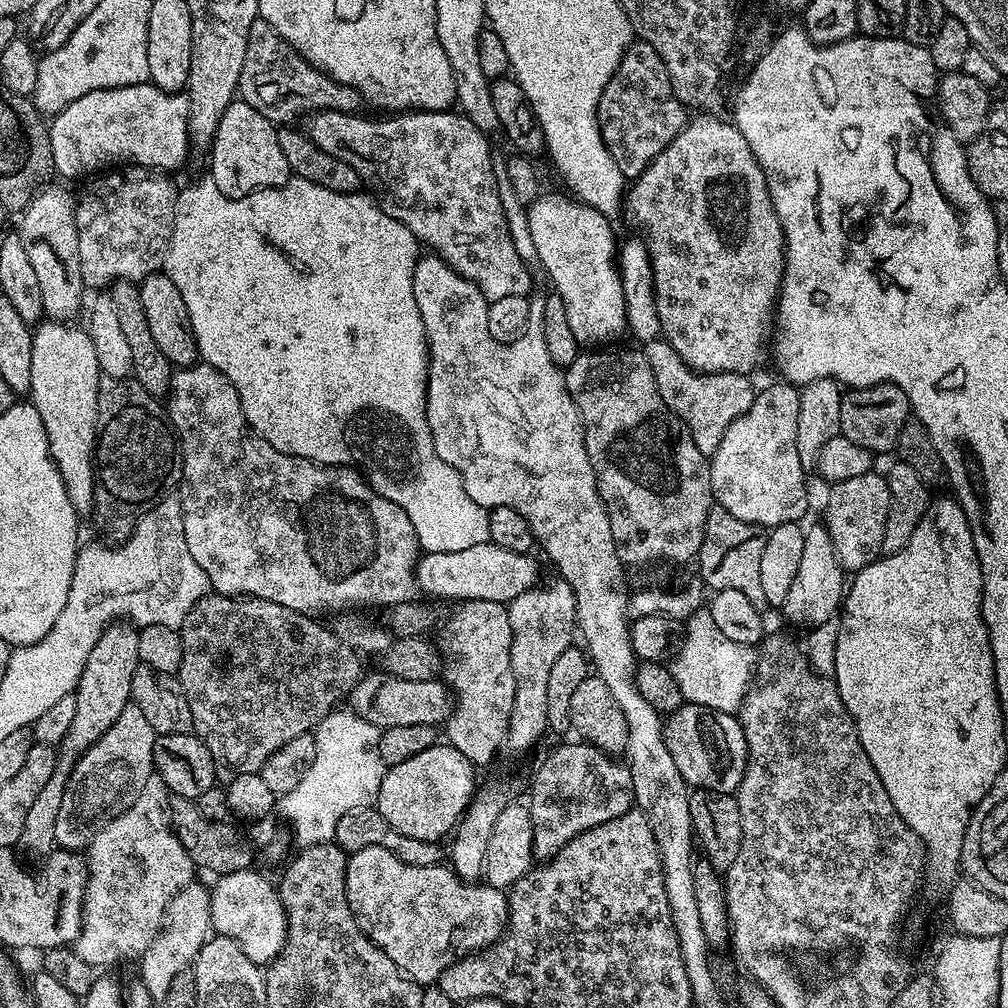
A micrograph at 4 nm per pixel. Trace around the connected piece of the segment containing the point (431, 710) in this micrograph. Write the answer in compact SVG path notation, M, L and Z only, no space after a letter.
M377 670L361 675L350 694L350 708L375 728L385 729L390 726L414 726L430 724L440 726L448 719L450 711L450 692L439 679L410 682L406 678L391 676L389 672Z

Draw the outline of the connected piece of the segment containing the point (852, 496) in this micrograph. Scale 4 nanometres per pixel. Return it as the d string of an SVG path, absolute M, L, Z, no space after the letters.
M873 470L858 478L835 481L824 504L822 523L830 536L840 567L845 570L859 570L873 564L881 555L880 547L884 537L884 523L890 504L888 481L879 471Z

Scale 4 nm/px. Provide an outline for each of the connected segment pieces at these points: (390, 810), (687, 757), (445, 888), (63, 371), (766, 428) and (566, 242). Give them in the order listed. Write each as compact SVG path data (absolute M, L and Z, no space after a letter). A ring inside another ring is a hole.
M447 742L431 744L422 754L414 754L414 758L406 758L406 762L398 762L385 771L374 807L406 838L443 841L468 808L478 786L476 772L462 750Z
M685 702L677 712L667 713L662 727L666 750L670 750L670 758L674 758L674 766L678 766L678 774L682 774L685 785L735 793L744 777L748 747L740 721L733 713Z
M366 846L366 850L358 850L349 855L348 869L346 870L346 898L350 910L356 916L356 921L360 923L360 929L399 966L404 975L409 976L421 986L435 985L439 981L440 975L460 957L479 952L480 949L486 948L489 944L495 942L508 922L508 898L501 889L490 886L487 882L462 880L452 871L451 867L445 866L443 863L431 864L430 866L410 866L382 846Z
M51 318L35 325L30 354L30 403L38 410L38 414L42 414L42 426L46 426L48 449L56 462L58 474L62 474L70 506L74 506L77 517L84 518L84 515L87 517L93 511L95 502L96 419L99 412L98 388L102 373L98 366L98 354L94 354L94 342L83 327L75 328L74 325L72 322L61 322Z
M787 382L779 383L769 388L761 387L750 408L726 426L726 432L722 434L718 448L712 452L708 466L713 501L734 514L734 518L754 524L760 530L803 521L804 511L808 508L808 488L804 485L806 466L800 461L796 445L800 388Z
M537 195L531 204L527 205L530 235L534 240L539 267L548 271L552 279L555 295L562 298L566 306L566 322L570 322L570 331L574 334L577 345L608 346L612 339L628 327L624 295L620 282L620 269L617 264L618 239L612 233L609 217L589 204L582 204L571 195L544 196Z

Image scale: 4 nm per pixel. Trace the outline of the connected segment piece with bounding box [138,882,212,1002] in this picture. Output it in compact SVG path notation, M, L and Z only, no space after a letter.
M193 882L187 884L182 890L178 890L178 894L174 894L174 898L164 915L164 925L160 927L160 933L154 942L150 942L146 951L138 957L138 964L140 964L139 983L146 986L153 1001L158 1002L163 998L175 975L196 963L196 955L210 939L212 932L211 900L212 894L207 883L204 885Z

